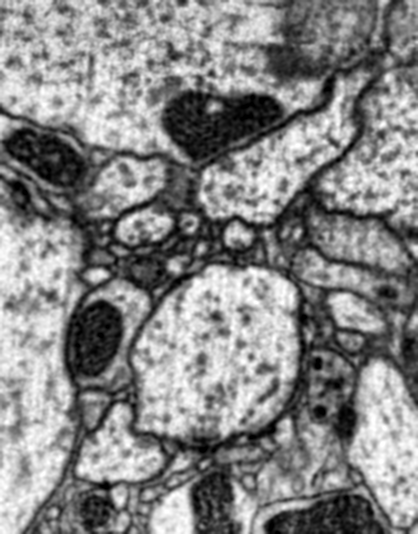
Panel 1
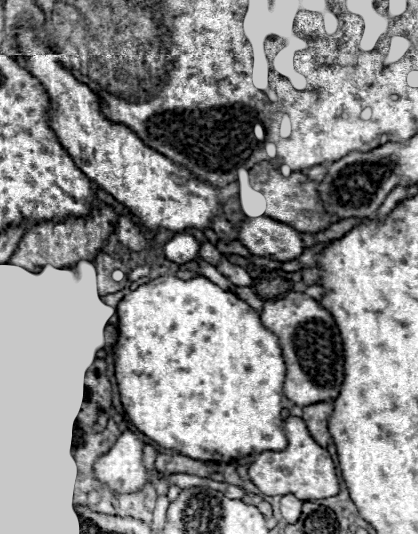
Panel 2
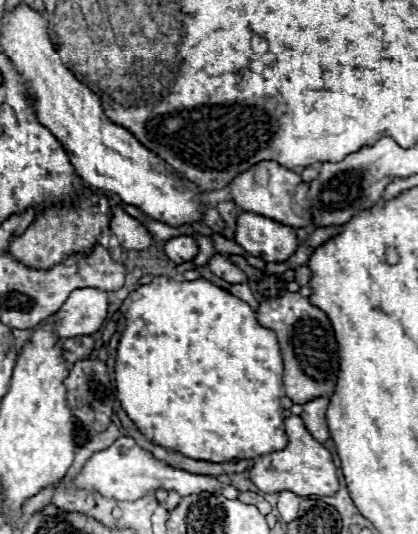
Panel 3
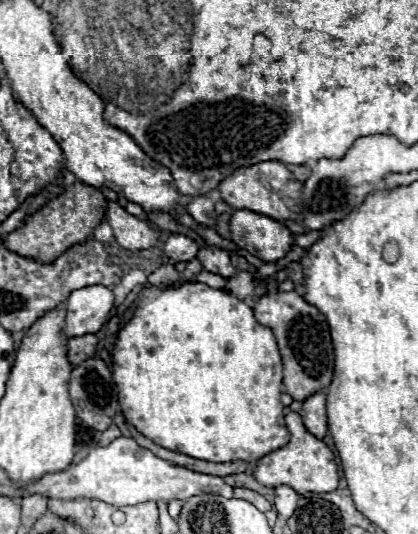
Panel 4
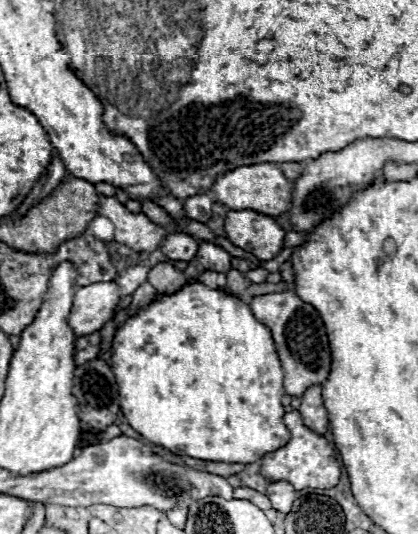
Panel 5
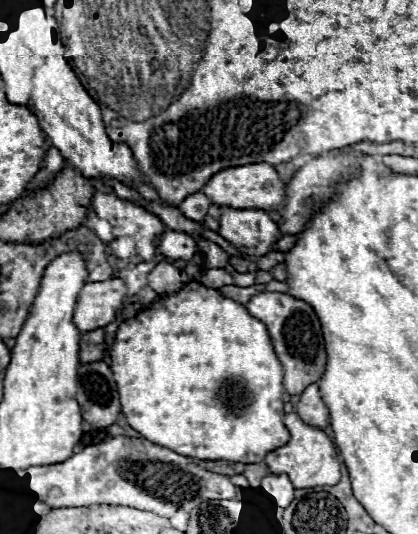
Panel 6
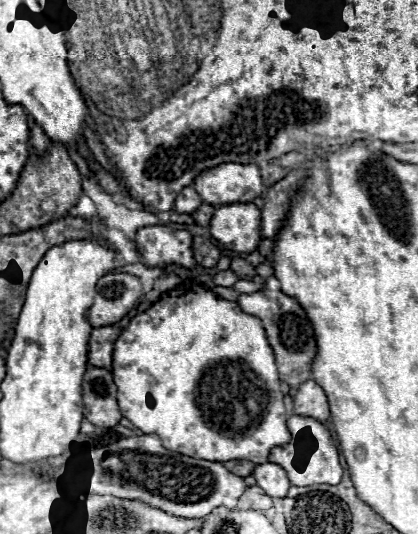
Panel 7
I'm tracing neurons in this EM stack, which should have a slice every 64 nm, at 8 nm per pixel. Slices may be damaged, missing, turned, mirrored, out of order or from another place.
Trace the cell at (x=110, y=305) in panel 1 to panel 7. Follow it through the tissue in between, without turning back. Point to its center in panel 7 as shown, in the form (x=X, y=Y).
(x=292, y=338)

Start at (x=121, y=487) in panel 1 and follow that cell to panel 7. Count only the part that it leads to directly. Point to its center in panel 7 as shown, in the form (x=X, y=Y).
(x=270, y=477)

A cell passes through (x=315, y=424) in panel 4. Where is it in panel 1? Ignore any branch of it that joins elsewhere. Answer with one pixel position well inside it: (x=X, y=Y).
(x=93, y=404)

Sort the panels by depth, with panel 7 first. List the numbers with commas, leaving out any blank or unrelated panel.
7, 6, 5, 4, 3, 2, 1

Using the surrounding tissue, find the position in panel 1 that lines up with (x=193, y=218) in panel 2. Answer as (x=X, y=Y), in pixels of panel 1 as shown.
(x=228, y=205)

